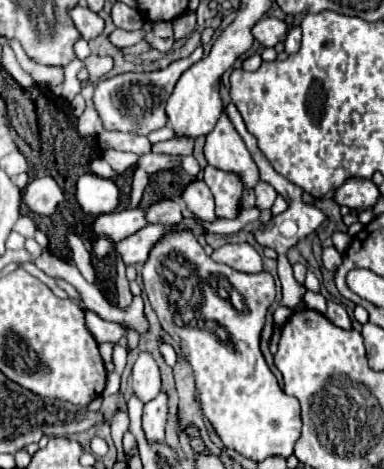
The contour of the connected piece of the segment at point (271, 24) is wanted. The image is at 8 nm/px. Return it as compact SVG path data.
M265 16L253 26L253 38L263 48L269 48L269 46L275 46L279 40L285 40L287 30L289 28L287 28L287 24L283 20L277 20L273 16Z

